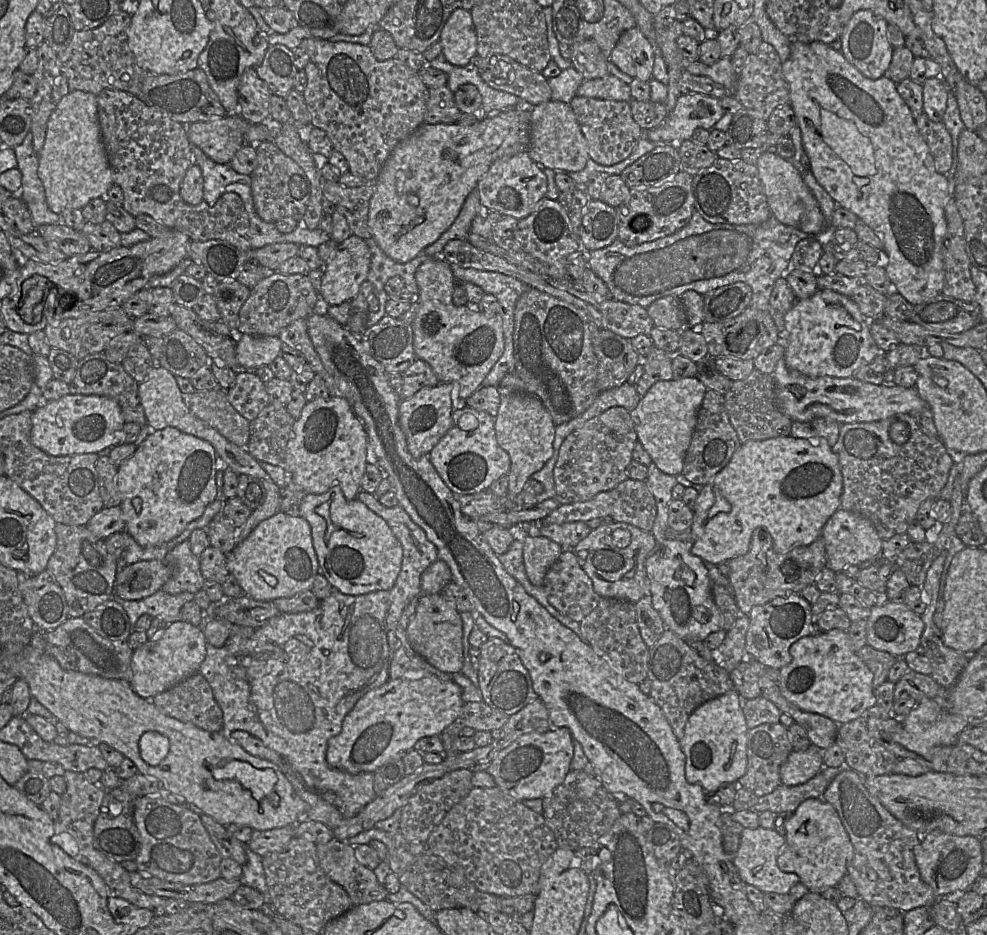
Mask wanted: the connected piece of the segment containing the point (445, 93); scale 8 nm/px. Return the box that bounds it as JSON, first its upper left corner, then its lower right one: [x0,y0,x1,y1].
[425,86,462,124]

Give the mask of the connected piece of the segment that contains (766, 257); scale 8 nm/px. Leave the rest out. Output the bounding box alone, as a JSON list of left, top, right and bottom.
[585,210,811,311]

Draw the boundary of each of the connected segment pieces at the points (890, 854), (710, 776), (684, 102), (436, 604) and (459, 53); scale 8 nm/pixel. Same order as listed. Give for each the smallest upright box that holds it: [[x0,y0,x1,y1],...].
[[822,768,938,913],[680,689,748,793],[644,93,725,144],[407,593,463,674],[439,9,477,66]]

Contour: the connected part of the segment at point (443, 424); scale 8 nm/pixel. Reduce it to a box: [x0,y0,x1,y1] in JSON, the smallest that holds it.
[399,383,455,458]

